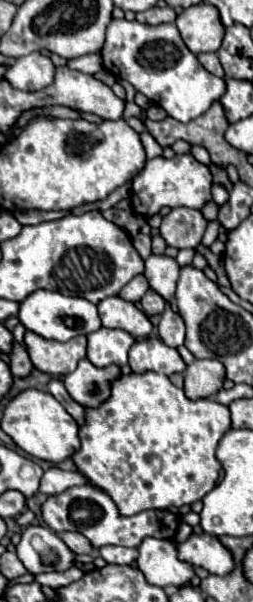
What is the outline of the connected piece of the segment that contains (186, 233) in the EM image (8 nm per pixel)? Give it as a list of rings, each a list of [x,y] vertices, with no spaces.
[[[177,207],[171,209],[161,221],[161,237],[167,241],[167,245],[185,249],[185,247],[197,247],[203,239],[203,233],[207,229],[207,221],[201,211]]]

